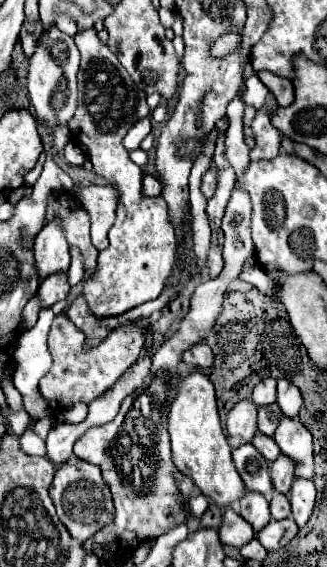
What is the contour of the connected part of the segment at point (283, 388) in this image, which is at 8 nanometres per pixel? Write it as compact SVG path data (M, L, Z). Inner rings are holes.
M287 378L277 380L277 404L281 406L285 416L295 418L301 408L301 402L303 402L301 392L291 380L287 380Z

